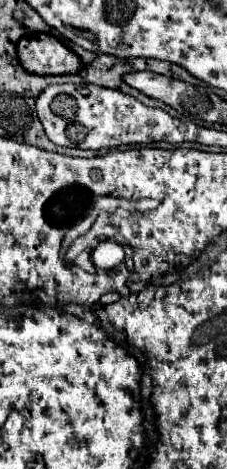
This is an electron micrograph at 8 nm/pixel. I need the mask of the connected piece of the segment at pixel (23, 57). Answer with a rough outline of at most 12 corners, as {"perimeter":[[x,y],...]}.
{"perimeter":[[48,33],[24,35],[20,65],[34,75],[82,69],[80,57]]}

